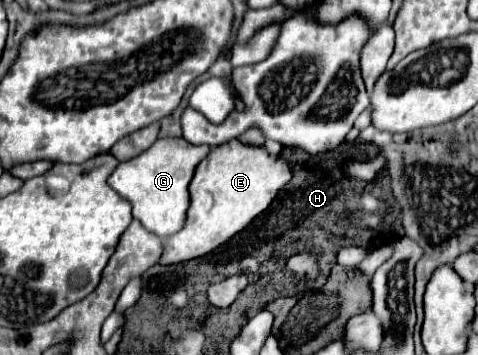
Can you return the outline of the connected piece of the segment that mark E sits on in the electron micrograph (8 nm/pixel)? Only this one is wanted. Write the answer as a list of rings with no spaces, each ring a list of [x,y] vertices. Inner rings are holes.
[[[235,138],[229,144],[211,148],[191,180],[191,210],[187,212],[187,226],[179,234],[165,240],[159,262],[187,262],[229,242],[271,206],[277,192],[291,180],[291,176],[291,164],[281,156],[269,154],[263,146],[243,144]]]

